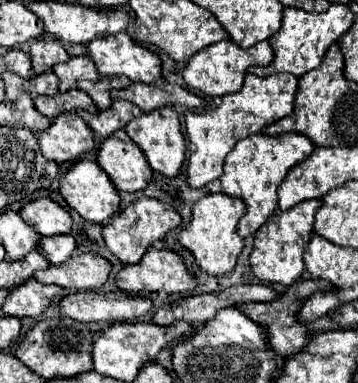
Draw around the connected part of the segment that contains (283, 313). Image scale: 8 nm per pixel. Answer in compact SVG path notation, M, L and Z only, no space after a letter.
M291 285L283 295L269 303L241 303L239 309L255 323L259 323L267 333L269 347L281 357L291 357L303 349L309 341L309 331L297 321L297 311L301 309L305 297L295 293L297 287Z

